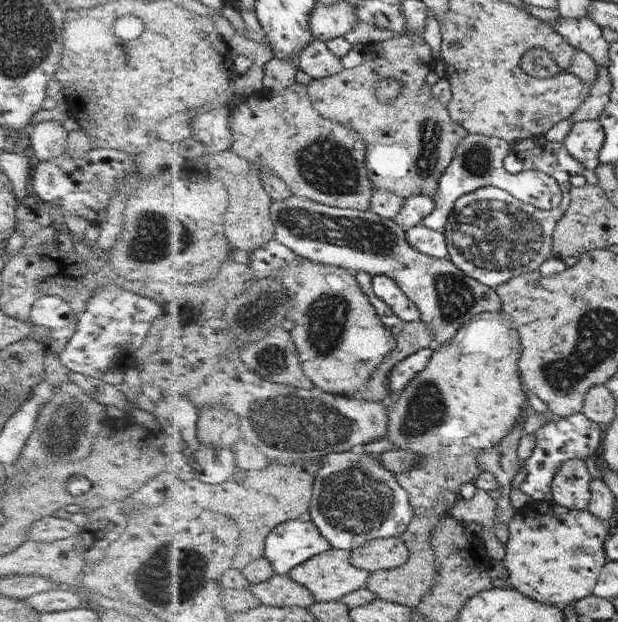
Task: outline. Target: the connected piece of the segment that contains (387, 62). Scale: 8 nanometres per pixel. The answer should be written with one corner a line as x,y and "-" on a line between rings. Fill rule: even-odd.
416,34
413,36
395,36
384,42
370,44
366,48
365,61
359,67
346,70
327,78
315,80
309,84
312,103
325,118
353,128
365,136
368,142
368,169
377,188
385,188
407,199
416,195
433,197
439,190
440,177
456,156
456,148
468,135
467,129
457,124
447,115
445,105
439,105
433,95
427,95
431,87
425,77
434,69
435,60
431,56
429,44
-
386,77
396,77
402,81
405,91
393,103
383,105
378,100
377,88

